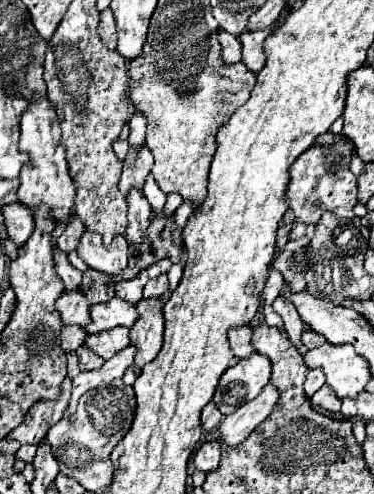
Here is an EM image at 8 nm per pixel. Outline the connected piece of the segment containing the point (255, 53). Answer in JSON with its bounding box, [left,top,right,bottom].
[240,29,270,75]

